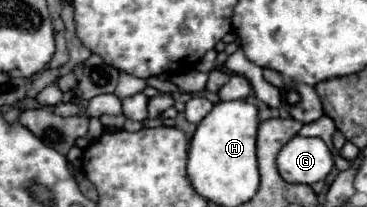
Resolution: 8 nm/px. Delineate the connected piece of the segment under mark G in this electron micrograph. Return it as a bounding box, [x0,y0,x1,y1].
[278,134,334,184]

